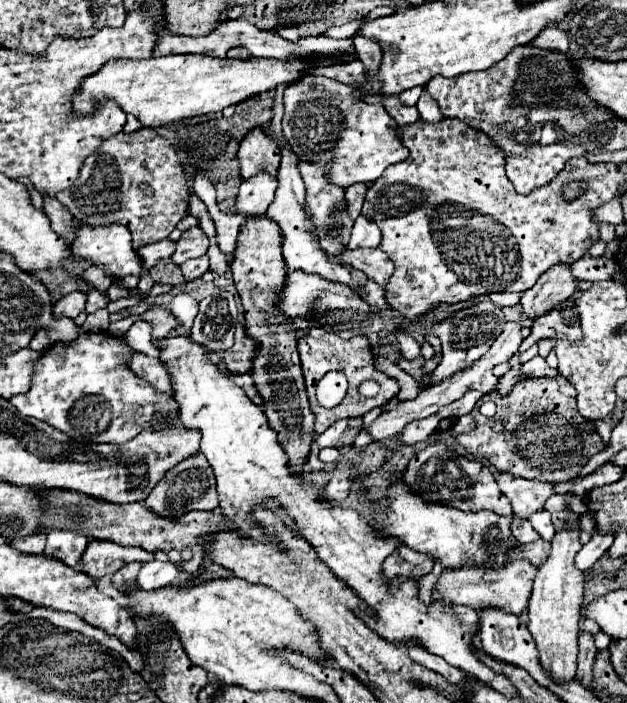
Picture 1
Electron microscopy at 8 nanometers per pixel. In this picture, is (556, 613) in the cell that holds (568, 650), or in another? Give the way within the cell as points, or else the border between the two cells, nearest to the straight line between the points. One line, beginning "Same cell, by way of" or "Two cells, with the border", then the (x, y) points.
Same cell, by way of (560, 632)

